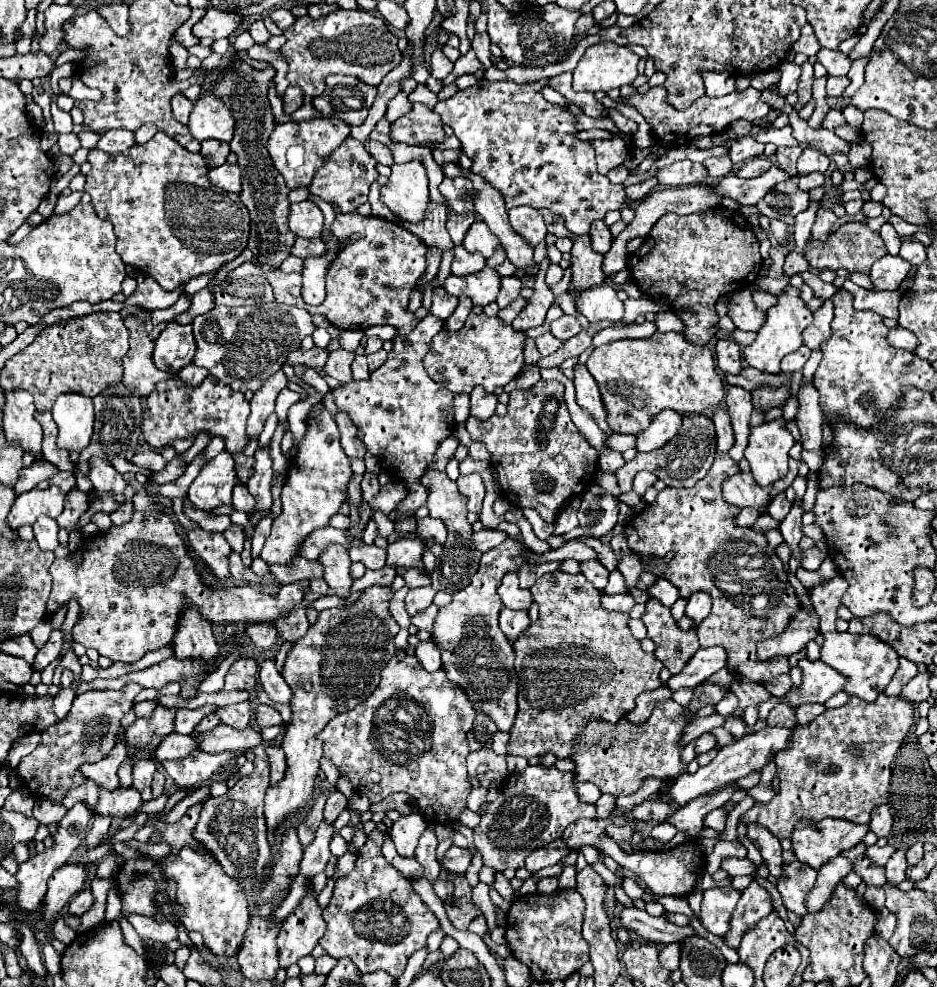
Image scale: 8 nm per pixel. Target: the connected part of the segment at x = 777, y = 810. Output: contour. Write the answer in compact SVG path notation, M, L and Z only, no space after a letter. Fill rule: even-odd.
M883 693L877 697L875 703L861 701L861 697L851 697L851 701L843 707L825 709L825 713L815 717L811 723L793 729L793 741L789 741L789 749L783 749L775 757L777 777L779 777L779 787L775 797L769 803L755 803L741 817L741 821L745 825L757 823L769 829L779 839L791 837L793 827L797 825L797 821L803 819L819 823L827 817L839 817L855 823L869 823L871 811L877 805L889 801L889 779L891 779L889 765L913 723L915 723L913 705L909 701L903 701L901 697L885 697ZM851 749L857 749L859 755L853 755Z

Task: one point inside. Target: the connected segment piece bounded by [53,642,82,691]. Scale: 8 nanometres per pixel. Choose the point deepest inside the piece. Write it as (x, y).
(70, 661)

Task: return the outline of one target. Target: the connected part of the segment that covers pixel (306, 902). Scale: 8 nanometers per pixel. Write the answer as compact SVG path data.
M305 895L301 905L289 913L279 931L279 965L287 969L303 955L309 955L325 933L325 921L313 895Z

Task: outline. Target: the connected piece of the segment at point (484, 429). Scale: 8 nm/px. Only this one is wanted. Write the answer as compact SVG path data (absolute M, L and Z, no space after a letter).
M539 381L529 391L509 393L507 415L489 419L469 417L465 427L473 441L483 441L491 453L491 463L497 471L497 481L509 503L515 507L535 509L551 523L563 503L585 489L597 473L597 449L579 433L563 399L565 387L557 381Z

